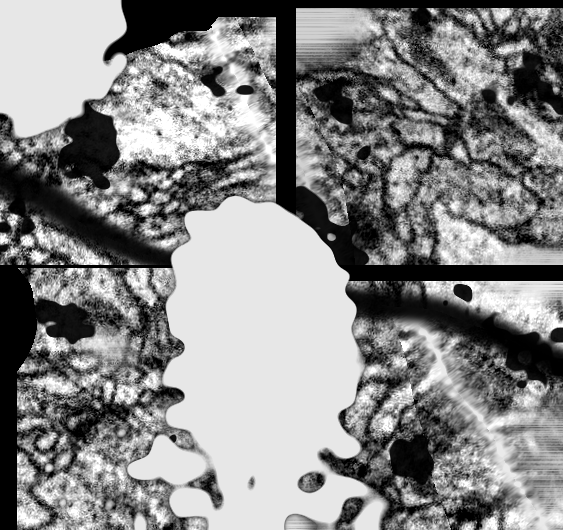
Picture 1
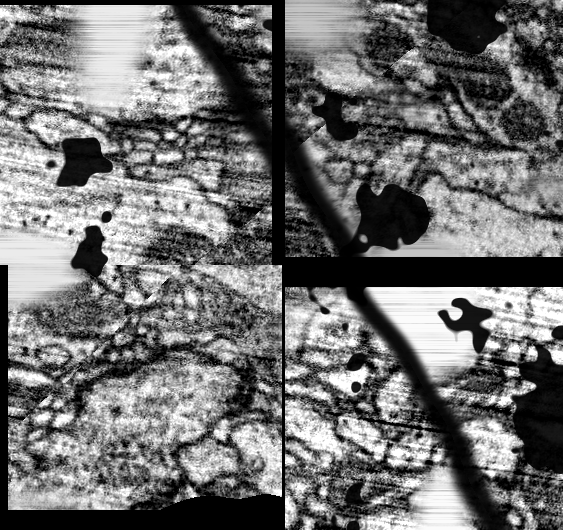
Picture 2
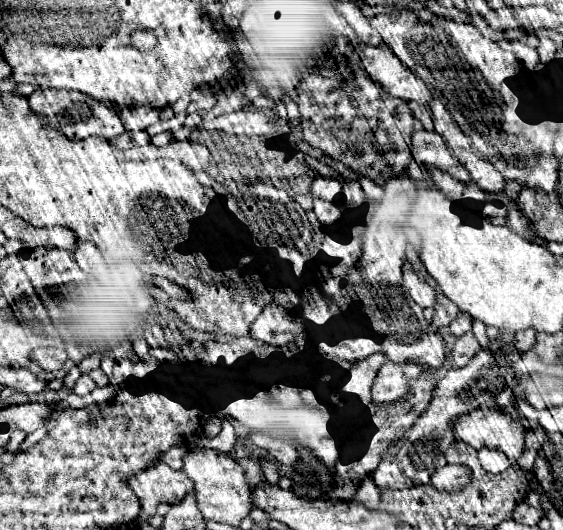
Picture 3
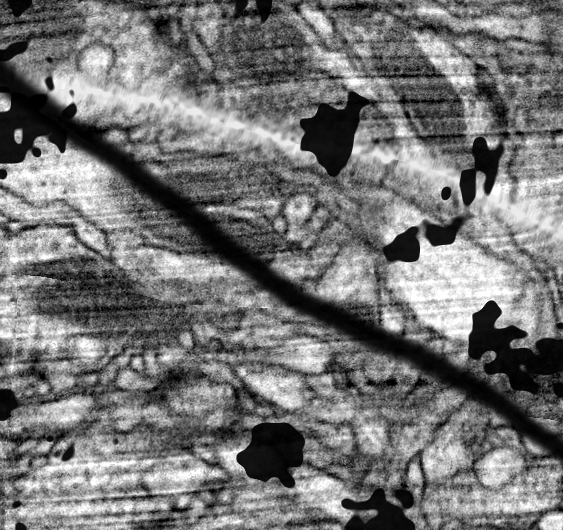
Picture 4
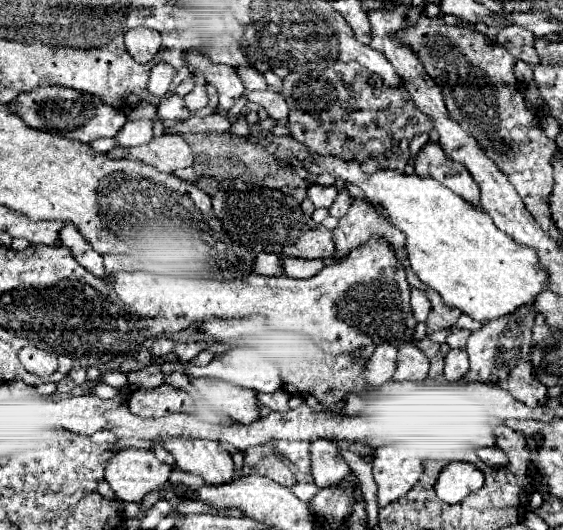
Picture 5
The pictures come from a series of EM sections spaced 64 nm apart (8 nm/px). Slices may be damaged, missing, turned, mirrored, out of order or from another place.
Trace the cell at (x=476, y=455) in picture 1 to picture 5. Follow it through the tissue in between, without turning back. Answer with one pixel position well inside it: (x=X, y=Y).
(x=503, y=501)

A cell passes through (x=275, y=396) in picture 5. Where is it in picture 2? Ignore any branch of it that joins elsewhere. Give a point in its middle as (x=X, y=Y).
(x=351, y=426)

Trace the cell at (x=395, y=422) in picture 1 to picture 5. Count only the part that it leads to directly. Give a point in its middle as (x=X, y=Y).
(x=413, y=365)

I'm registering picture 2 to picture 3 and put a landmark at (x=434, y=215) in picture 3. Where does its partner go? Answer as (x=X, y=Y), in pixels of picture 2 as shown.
(x=429, y=192)

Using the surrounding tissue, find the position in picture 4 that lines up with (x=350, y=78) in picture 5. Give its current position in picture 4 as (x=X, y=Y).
(x=312, y=83)

